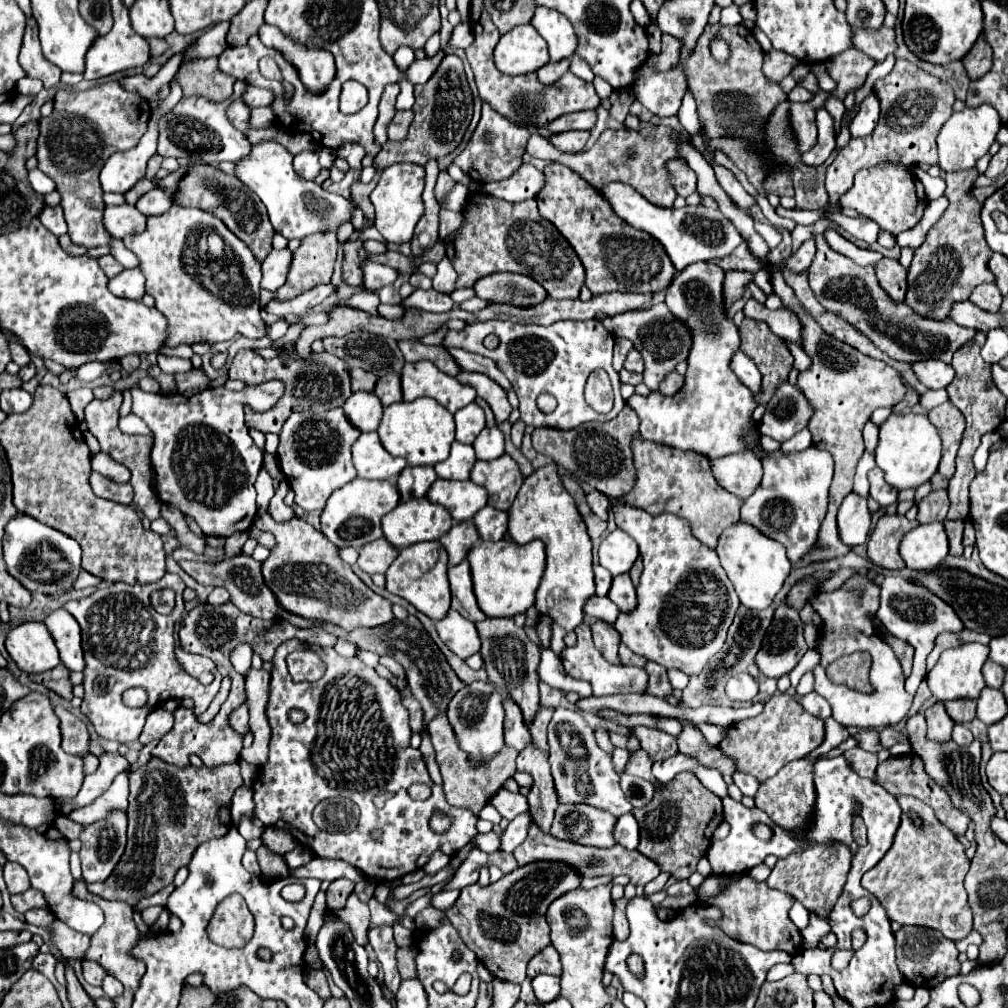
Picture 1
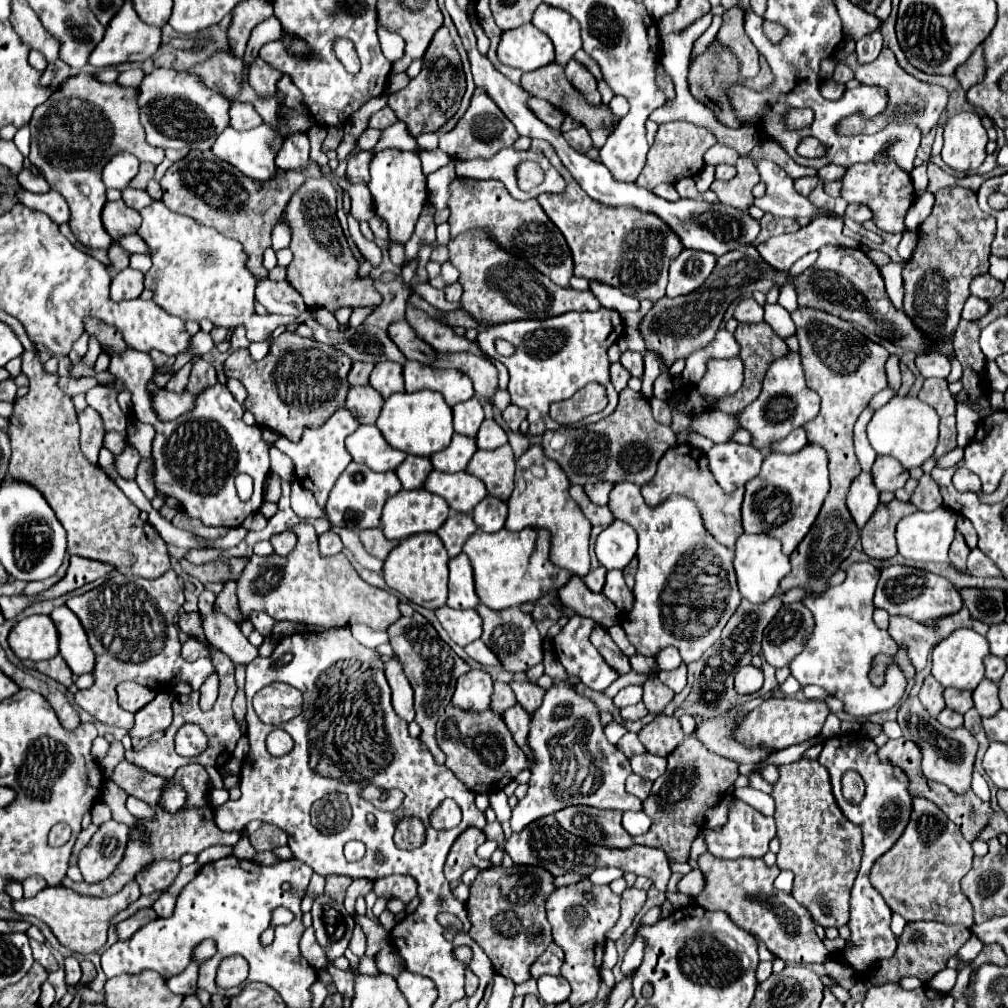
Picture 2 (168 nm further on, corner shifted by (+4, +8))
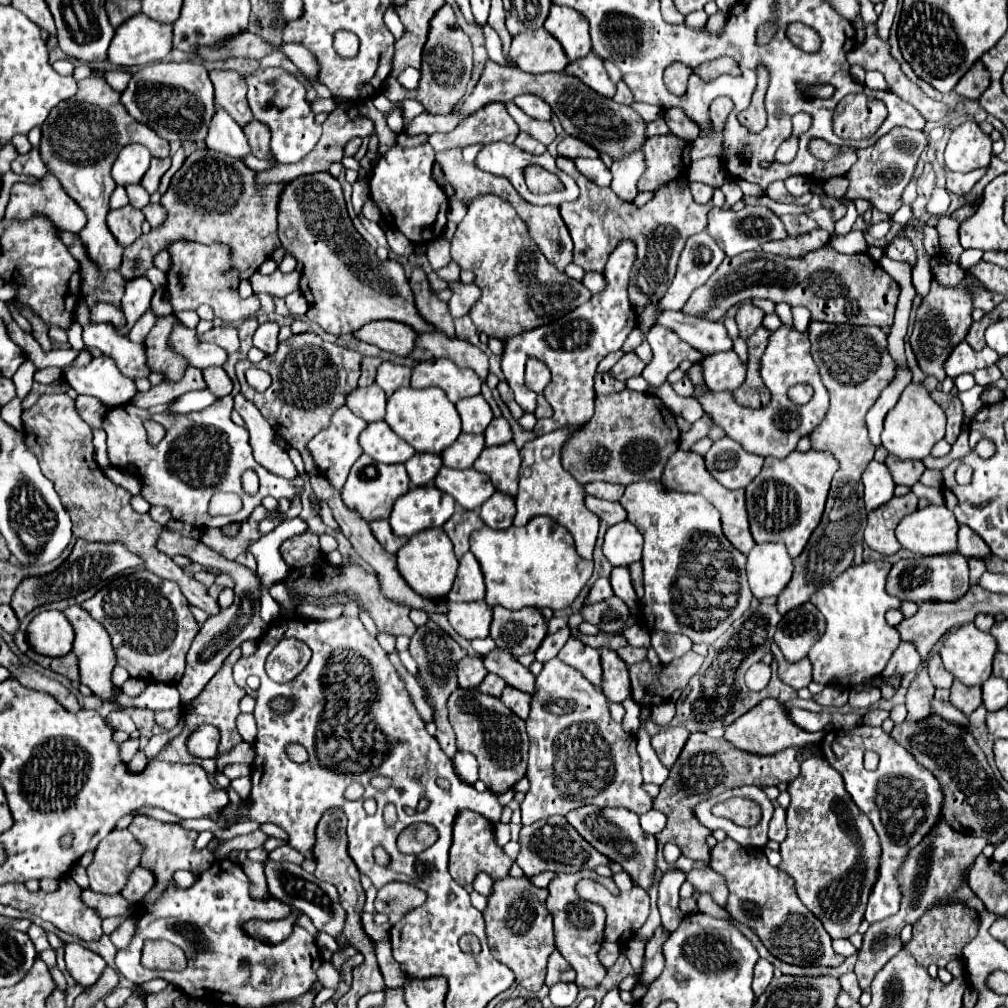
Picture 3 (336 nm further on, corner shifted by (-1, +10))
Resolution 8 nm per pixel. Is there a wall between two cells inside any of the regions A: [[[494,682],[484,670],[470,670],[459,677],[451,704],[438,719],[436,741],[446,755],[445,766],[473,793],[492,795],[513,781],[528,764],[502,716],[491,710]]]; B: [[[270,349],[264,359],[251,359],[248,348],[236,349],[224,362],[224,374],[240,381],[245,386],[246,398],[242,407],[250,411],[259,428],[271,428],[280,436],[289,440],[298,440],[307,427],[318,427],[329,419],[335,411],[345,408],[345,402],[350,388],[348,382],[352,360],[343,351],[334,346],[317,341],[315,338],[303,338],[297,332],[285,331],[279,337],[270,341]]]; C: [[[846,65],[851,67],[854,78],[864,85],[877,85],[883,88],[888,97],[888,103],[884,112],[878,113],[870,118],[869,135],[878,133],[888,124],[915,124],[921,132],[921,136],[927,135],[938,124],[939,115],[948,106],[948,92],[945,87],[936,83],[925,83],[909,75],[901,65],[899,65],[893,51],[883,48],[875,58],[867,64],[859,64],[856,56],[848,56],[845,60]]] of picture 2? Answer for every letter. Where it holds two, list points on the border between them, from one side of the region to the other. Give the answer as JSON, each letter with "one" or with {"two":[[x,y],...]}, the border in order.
{"A":{"two":[[451,704],[465,711],[479,712],[490,710]]},"B":"one","C":"one"}

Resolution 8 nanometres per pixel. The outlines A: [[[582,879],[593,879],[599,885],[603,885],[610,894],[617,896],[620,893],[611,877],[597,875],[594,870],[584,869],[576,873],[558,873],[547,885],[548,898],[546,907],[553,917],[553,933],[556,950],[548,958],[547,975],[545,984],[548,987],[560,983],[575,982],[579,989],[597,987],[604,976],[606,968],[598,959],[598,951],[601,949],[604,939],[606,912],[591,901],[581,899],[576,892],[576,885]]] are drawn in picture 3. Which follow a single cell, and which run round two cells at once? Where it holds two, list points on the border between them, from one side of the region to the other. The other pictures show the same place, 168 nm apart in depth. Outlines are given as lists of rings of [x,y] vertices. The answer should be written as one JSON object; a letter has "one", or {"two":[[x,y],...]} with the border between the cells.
{"A":{"two":[[556,950],[575,970],[575,981]]}}

